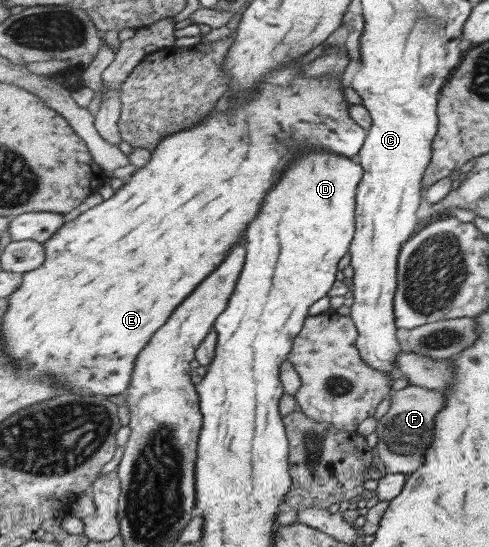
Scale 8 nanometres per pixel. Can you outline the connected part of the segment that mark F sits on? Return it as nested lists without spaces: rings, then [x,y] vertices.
[[[409,384],[399,391],[394,391],[390,402],[390,409],[375,431],[378,436],[378,457],[384,463],[387,473],[410,475],[426,464],[425,456],[435,438],[437,414],[447,408],[447,398],[443,393],[437,392],[437,389]]]

